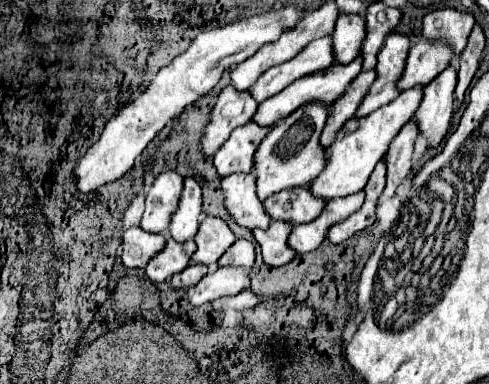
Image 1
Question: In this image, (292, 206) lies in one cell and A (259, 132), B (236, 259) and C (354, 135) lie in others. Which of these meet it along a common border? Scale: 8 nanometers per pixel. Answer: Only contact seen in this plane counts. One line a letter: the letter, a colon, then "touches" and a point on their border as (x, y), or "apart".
A: apart
B: apart
C: touches (317, 195)

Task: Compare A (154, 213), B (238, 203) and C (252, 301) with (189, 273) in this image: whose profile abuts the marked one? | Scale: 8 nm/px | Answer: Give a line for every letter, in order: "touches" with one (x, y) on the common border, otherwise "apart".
A: apart
B: apart
C: apart

